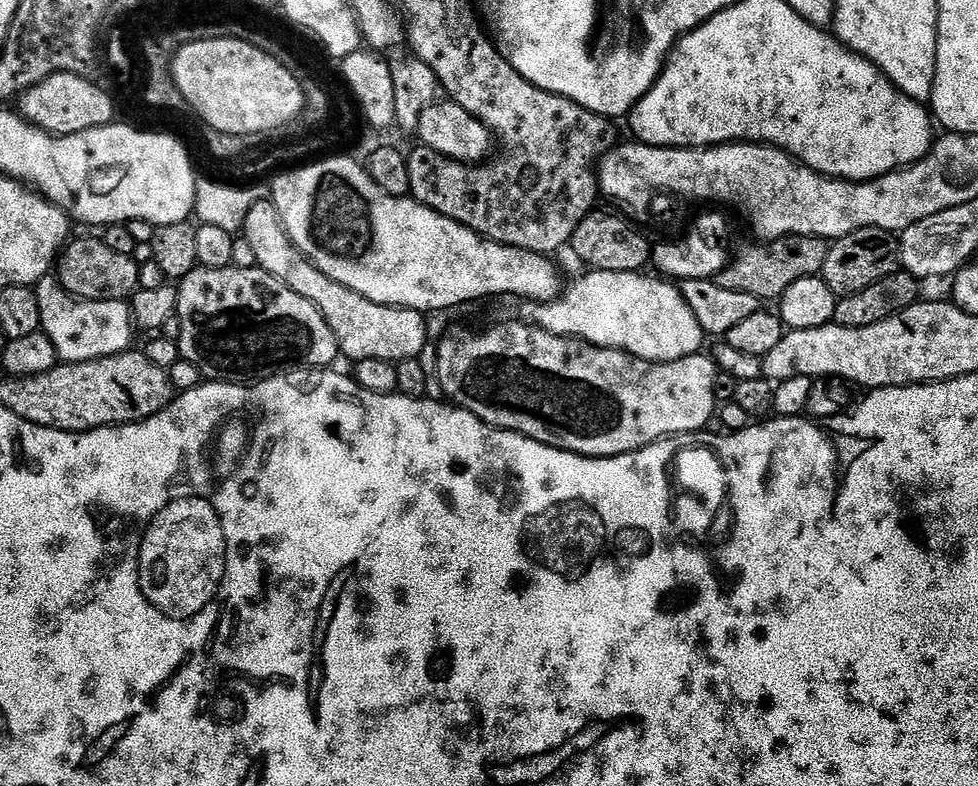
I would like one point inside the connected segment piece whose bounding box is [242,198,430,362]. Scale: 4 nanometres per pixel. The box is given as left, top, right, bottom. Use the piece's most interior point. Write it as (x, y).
(363, 329)

